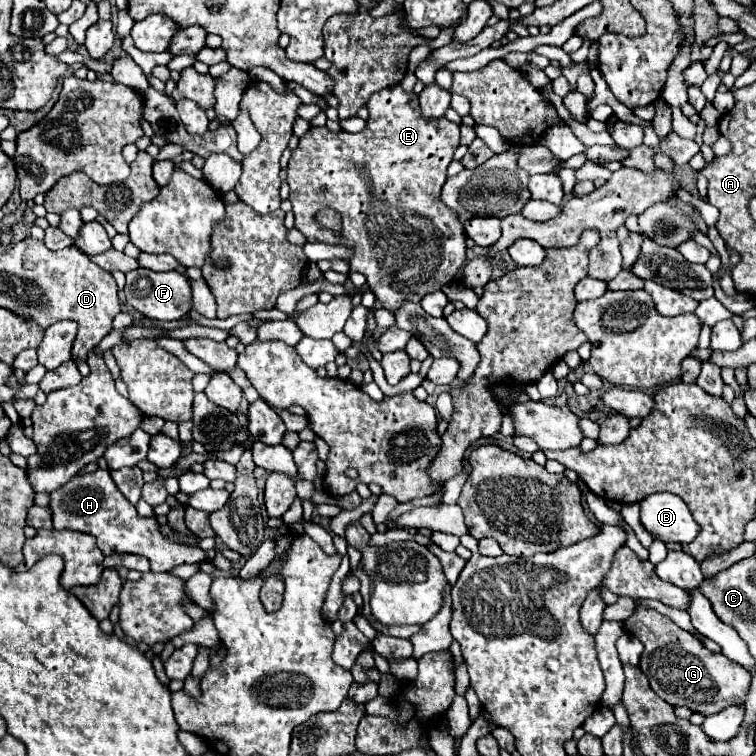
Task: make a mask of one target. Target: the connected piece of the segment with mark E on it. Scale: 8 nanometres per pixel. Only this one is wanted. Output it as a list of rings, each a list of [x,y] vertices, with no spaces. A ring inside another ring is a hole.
[[[395,85],[395,87],[387,87],[379,93],[375,93],[369,103],[367,103],[367,109],[369,109],[369,119],[367,119],[367,127],[359,133],[347,133],[347,131],[339,131],[339,133],[331,133],[327,127],[311,127],[301,139],[299,139],[299,147],[293,151],[291,159],[289,159],[289,187],[291,187],[291,193],[289,193],[289,201],[293,203],[293,213],[295,213],[295,227],[305,235],[307,241],[315,243],[315,241],[321,241],[321,243],[329,243],[329,245],[343,245],[347,249],[353,251],[353,255],[347,259],[349,263],[349,271],[357,271],[357,273],[363,273],[367,277],[367,283],[371,287],[371,291],[375,293],[377,301],[391,313],[395,313],[403,303],[411,301],[411,303],[419,303],[427,293],[431,291],[437,291],[441,289],[443,285],[451,283],[453,277],[457,275],[457,271],[465,265],[465,231],[463,231],[463,225],[455,219],[455,213],[451,209],[447,209],[441,199],[439,199],[439,193],[441,193],[441,187],[447,179],[447,165],[451,163],[453,159],[453,151],[457,149],[459,145],[459,125],[447,121],[447,119],[433,119],[431,123],[423,121],[421,115],[419,115],[419,101],[409,97],[401,85]],[[323,207],[333,207],[335,211],[339,211],[339,215],[343,217],[343,235],[331,235],[331,231],[323,231],[323,227],[315,227],[315,211],[321,211]]]

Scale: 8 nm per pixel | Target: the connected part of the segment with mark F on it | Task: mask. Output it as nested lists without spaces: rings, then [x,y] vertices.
[[[135,269],[127,273],[127,283],[125,283],[125,299],[127,305],[131,305],[135,311],[149,319],[157,321],[175,321],[181,319],[191,311],[191,285],[185,275],[179,271],[171,273],[157,273],[151,269]]]

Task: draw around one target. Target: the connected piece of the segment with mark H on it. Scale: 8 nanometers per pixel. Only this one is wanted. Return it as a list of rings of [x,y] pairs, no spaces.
[[[97,469],[85,477],[73,477],[63,487],[51,493],[51,513],[55,529],[73,529],[81,533],[91,533],[97,537],[97,545],[103,555],[111,553],[135,553],[143,555],[151,563],[151,571],[171,571],[183,563],[203,563],[207,553],[201,547],[189,547],[179,543],[167,543],[159,535],[155,517],[142,518],[137,509],[123,499],[117,491],[109,469]]]

